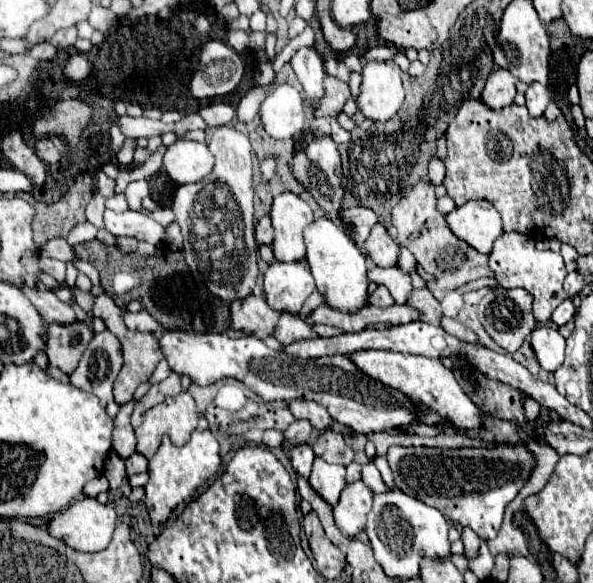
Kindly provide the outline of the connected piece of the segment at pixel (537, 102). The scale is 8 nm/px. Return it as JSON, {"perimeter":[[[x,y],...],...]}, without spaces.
{"perimeter":[[[533,82],[533,84],[529,84],[529,88],[525,92],[525,100],[527,100],[525,106],[527,106],[529,114],[537,118],[537,116],[541,116],[545,112],[547,104],[551,102],[551,94],[549,94],[547,86],[543,86],[539,82]]]}

